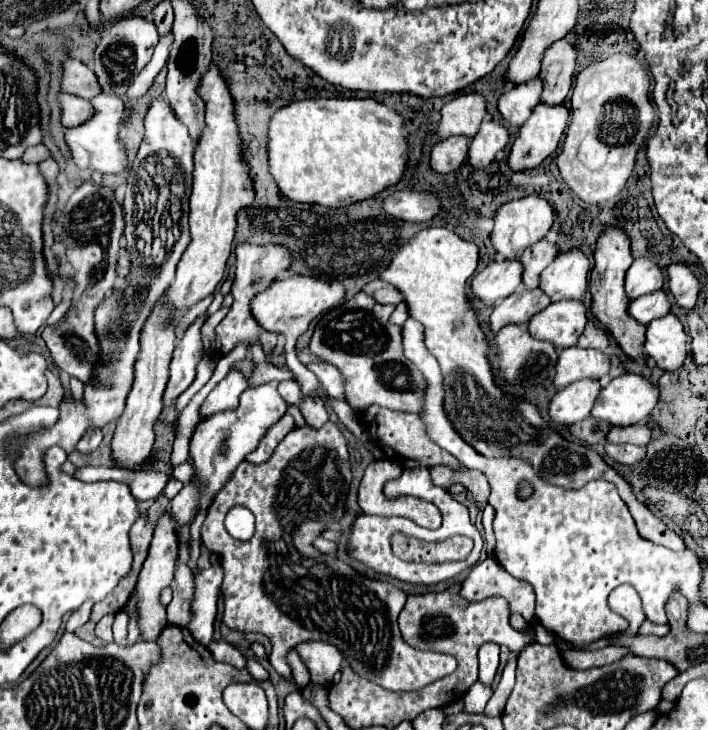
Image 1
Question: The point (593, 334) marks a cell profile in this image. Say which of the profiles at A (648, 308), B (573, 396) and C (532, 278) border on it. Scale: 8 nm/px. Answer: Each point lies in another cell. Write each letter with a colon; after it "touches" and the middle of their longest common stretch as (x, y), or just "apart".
A: apart
B: apart
C: apart

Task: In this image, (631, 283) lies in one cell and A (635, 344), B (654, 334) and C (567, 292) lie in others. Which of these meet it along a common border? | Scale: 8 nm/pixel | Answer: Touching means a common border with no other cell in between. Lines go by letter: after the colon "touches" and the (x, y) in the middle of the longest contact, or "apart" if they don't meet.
A: touches (623, 281)
B: apart
C: apart

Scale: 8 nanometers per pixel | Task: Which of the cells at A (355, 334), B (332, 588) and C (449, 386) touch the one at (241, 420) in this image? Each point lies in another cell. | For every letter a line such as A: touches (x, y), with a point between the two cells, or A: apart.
A: apart
B: touches (224, 484)
C: apart

